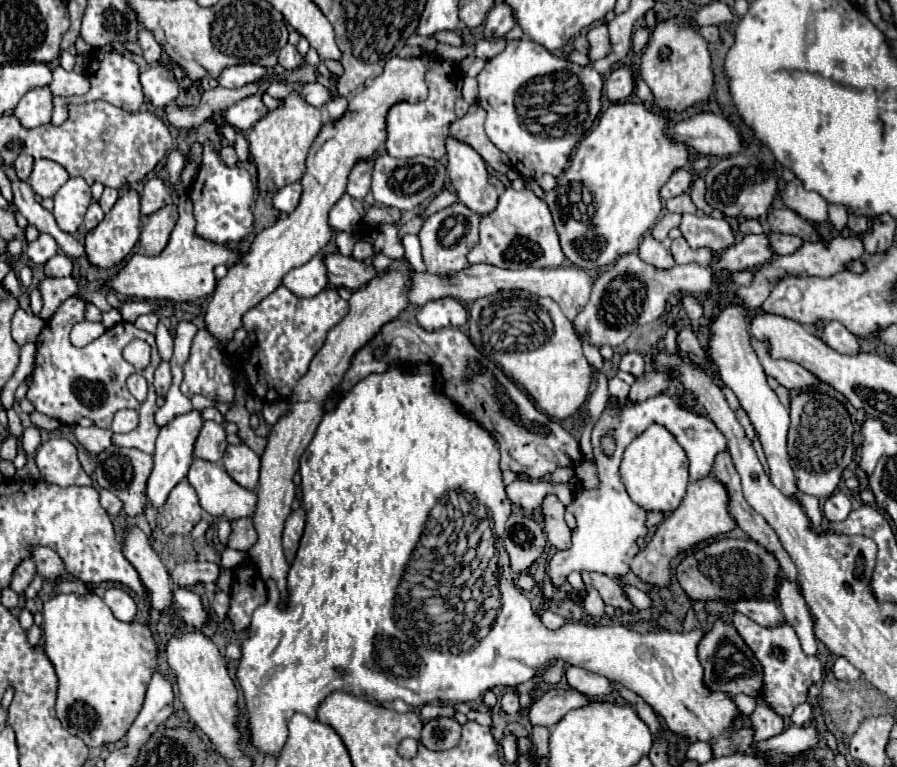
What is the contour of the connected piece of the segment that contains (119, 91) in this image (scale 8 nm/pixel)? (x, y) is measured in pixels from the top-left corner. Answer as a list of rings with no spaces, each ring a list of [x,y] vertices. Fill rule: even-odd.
[[[94,51],[92,59],[90,59],[90,67],[86,71],[86,77],[90,79],[92,87],[86,95],[82,97],[72,97],[72,99],[62,99],[62,97],[56,97],[56,105],[54,105],[54,113],[52,113],[52,123],[54,125],[60,125],[68,119],[68,109],[66,105],[68,103],[90,103],[90,101],[106,101],[106,103],[112,103],[120,109],[128,109],[130,113],[136,113],[142,103],[144,103],[144,93],[142,93],[142,87],[140,87],[140,69],[136,65],[136,61],[124,57],[124,55],[118,55],[118,53],[104,53],[104,51]]]

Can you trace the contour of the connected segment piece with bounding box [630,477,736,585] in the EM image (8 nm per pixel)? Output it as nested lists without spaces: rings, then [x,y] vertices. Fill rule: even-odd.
[[[706,477],[702,481],[690,483],[686,495],[688,497],[684,497],[680,507],[672,515],[668,515],[664,523],[658,525],[646,549],[640,551],[632,559],[630,569],[638,575],[640,581],[646,581],[650,585],[668,585],[670,583],[670,559],[678,555],[678,551],[686,551],[704,539],[716,537],[720,533],[728,533],[736,527],[734,519],[728,513],[728,493],[724,485],[718,483],[714,477]]]

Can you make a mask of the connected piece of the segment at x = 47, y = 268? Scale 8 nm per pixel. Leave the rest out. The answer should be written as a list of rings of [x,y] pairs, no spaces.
[[[64,253],[54,255],[46,265],[44,265],[44,275],[46,277],[68,277],[72,273],[72,261]]]

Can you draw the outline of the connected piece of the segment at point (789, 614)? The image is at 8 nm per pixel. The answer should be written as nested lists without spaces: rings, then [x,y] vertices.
[[[786,575],[778,581],[778,597],[780,597],[780,609],[788,623],[796,627],[796,633],[800,635],[802,647],[808,655],[816,655],[816,637],[812,631],[812,619],[808,613],[808,607],[804,603],[804,597],[794,581],[790,581]]]

